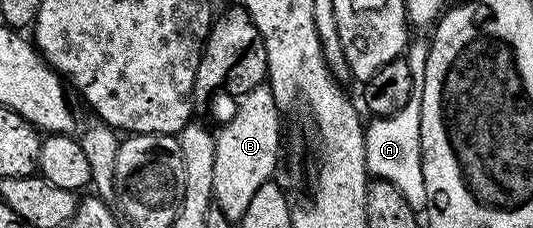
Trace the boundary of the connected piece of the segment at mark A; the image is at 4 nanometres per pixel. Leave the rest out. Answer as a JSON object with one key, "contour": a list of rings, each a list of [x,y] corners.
{"contour":[[[412,39],[405,51],[411,74],[413,76],[412,94],[409,102],[391,116],[374,117],[364,129],[366,138],[366,166],[368,173],[378,181],[393,184],[411,208],[417,212],[424,211],[428,202],[428,193],[425,192],[424,176],[421,171],[421,144],[420,144],[420,118],[421,95],[425,86],[425,63],[428,60],[430,43],[426,40]]]}

